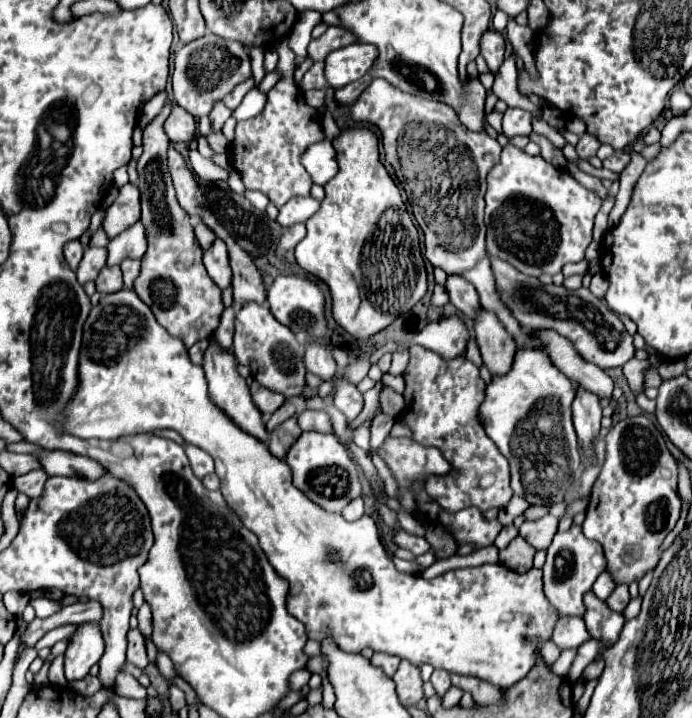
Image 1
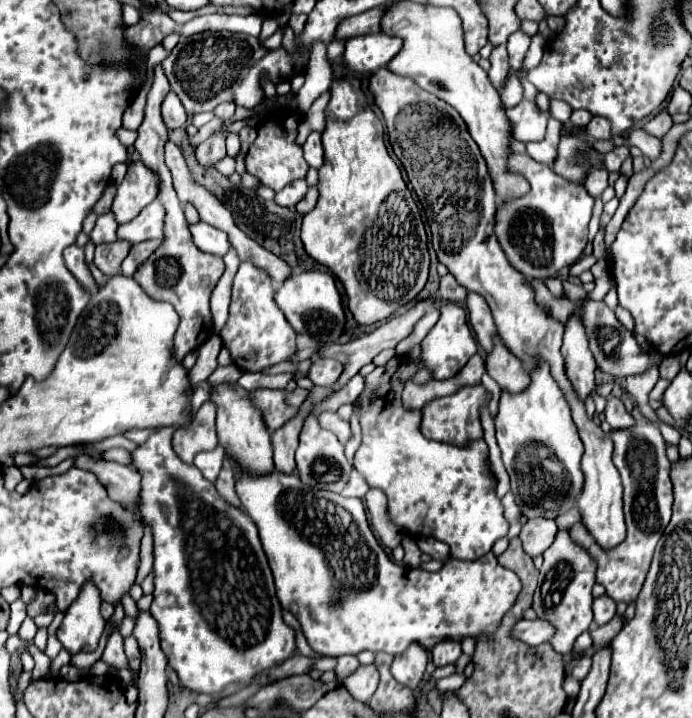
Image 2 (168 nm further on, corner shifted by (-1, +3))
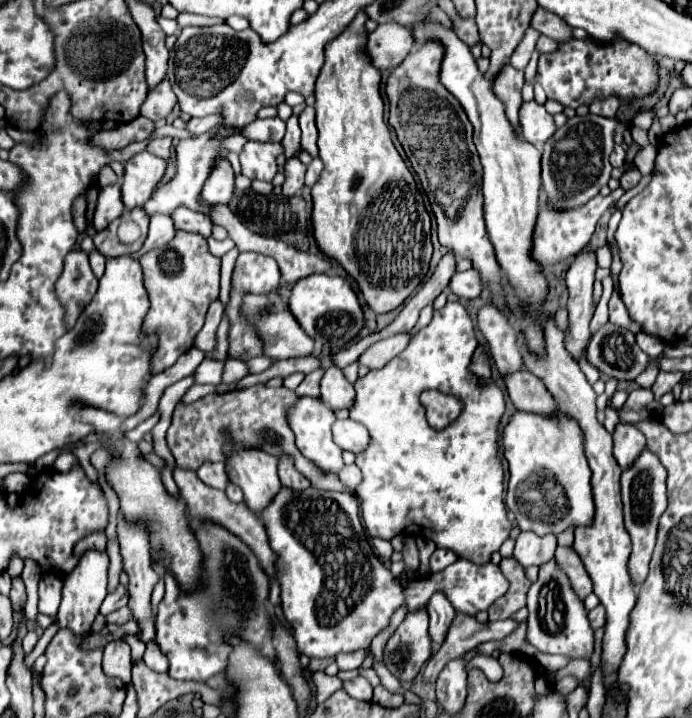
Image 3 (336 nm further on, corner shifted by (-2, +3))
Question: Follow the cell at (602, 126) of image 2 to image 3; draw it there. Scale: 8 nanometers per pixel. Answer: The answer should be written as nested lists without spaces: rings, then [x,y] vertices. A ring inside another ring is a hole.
[[[608,96],[604,100],[594,100],[590,104],[590,112],[592,114],[602,114],[602,116],[616,116],[616,110],[620,106],[620,98],[618,96]]]

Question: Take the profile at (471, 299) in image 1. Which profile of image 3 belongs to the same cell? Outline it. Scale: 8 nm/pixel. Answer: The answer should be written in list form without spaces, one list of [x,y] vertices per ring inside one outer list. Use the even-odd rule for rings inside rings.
[[[492,306],[480,308],[478,326],[490,346],[490,354],[502,376],[510,376],[524,368],[524,360],[518,350],[516,328]]]

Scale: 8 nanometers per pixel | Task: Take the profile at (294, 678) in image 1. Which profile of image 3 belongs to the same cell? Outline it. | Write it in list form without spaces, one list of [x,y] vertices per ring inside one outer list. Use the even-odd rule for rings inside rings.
[[[360,649],[353,653],[340,653],[336,657],[336,662],[340,665],[340,671],[358,669],[365,659],[365,651]]]

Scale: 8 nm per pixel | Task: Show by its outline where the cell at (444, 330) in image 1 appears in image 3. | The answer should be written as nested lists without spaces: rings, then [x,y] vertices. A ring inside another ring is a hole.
[[[446,302],[444,308],[434,310],[432,322],[412,336],[404,352],[384,368],[370,370],[364,378],[356,380],[356,404],[350,408],[350,418],[368,428],[372,442],[366,452],[356,456],[356,466],[362,470],[364,478],[356,486],[354,496],[360,502],[360,512],[364,504],[364,526],[372,538],[424,536],[438,548],[448,548],[474,564],[490,562],[492,552],[498,552],[508,538],[512,526],[506,518],[504,466],[496,444],[506,402],[494,382],[480,382],[480,378],[470,372],[468,366],[476,346],[478,338],[466,308],[460,302]],[[430,388],[460,398],[464,406],[460,416],[442,430],[430,428],[426,410],[420,404],[420,394]]]

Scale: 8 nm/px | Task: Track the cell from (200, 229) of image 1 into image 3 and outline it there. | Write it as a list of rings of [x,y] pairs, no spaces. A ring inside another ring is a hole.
[[[220,162],[218,166],[214,166],[210,178],[204,184],[204,194],[202,198],[210,204],[228,204],[232,200],[232,192],[234,192],[234,172],[230,162]]]

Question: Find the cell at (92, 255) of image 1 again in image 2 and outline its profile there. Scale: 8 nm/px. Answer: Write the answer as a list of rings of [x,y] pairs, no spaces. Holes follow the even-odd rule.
[[[113,214],[99,216],[97,224],[95,224],[93,232],[91,232],[91,242],[95,246],[99,246],[99,244],[111,244],[113,240],[117,240],[115,232],[117,232],[117,222],[115,222]]]

